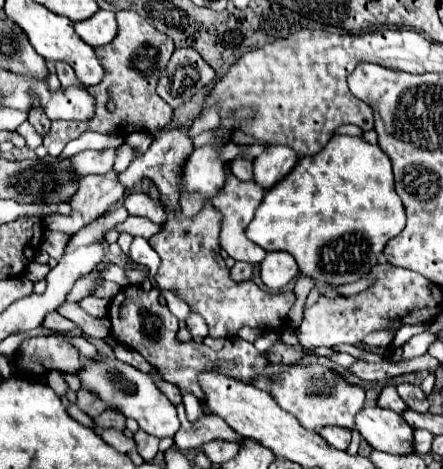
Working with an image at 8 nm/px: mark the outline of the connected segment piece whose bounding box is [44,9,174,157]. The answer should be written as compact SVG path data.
M120 9L116 11L116 21L118 21L118 33L112 43L94 47L102 67L104 67L104 77L98 85L86 87L84 83L78 81L74 69L70 69L64 61L56 63L56 75L62 83L62 87L70 85L80 85L84 87L94 99L96 99L96 111L94 117L88 121L52 121L50 133L44 137L44 147L52 157L58 157L64 145L76 137L80 137L84 131L98 131L98 133L116 133L116 135L128 135L136 131L146 131L150 135L160 135L162 131L168 131L174 127L172 123L172 109L168 103L160 99L156 93L158 79L166 73L166 63L174 53L174 41L156 31L150 23L146 23L136 11L130 9Z

